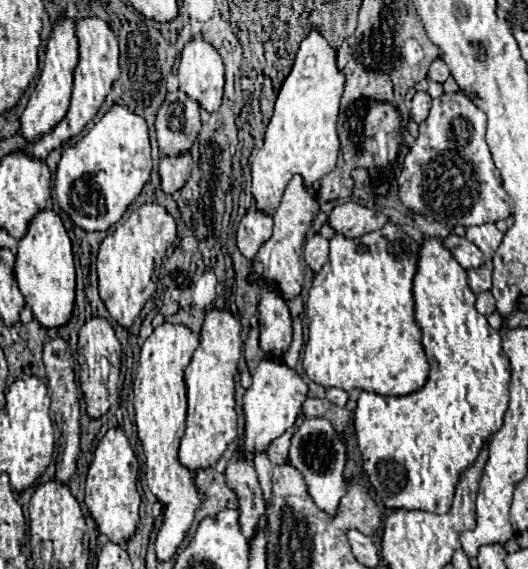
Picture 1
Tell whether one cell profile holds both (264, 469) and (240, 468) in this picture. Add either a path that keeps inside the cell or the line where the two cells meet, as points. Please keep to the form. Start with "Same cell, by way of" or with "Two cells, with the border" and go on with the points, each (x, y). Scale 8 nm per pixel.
Two cells, with the border (253, 458), (255, 470), (257, 471), (258, 479), (260, 482), (260, 487), (263, 491), (265, 502), (268, 505)

